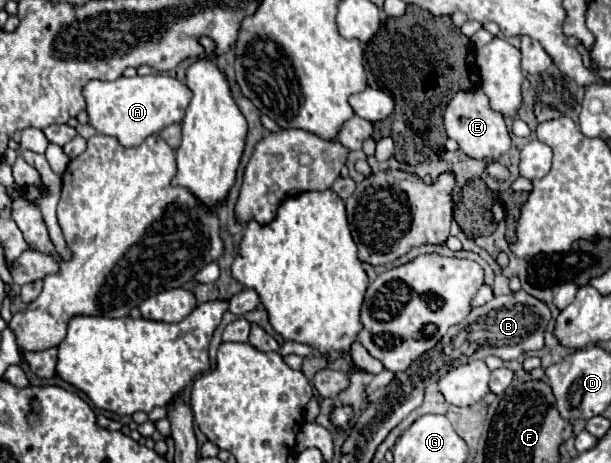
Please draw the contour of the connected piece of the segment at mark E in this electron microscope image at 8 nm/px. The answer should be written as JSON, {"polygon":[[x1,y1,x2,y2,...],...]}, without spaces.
{"polygon":[[480,89,460,91,446,107,444,125,446,125,448,137,458,141,460,151,472,159,478,159,478,161,500,159,510,149,510,143,512,143,504,117,496,115,496,111,492,111,488,107,488,97]]}

